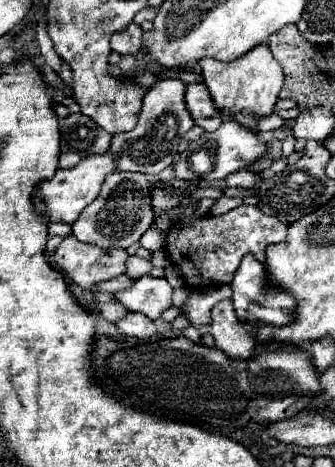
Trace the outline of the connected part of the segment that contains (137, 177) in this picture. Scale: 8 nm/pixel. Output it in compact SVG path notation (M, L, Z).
M113 172L103 182L99 196L87 206L79 220L73 224L73 234L81 242L93 242L101 248L129 248L139 242L141 234L153 222L151 208L151 182L141 172Z

